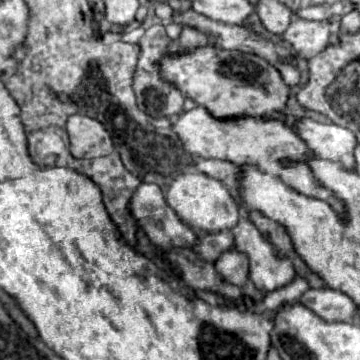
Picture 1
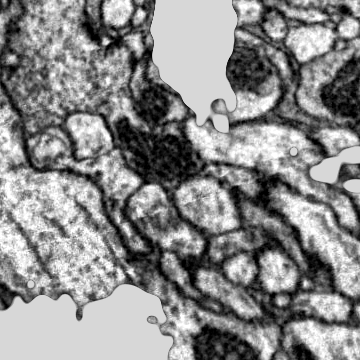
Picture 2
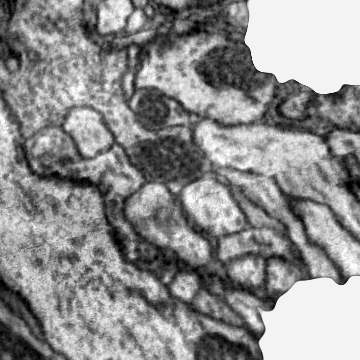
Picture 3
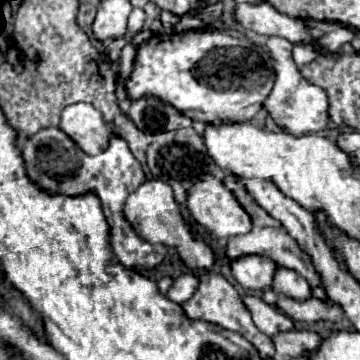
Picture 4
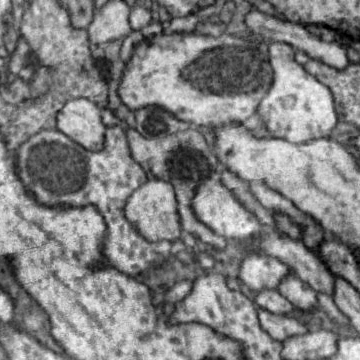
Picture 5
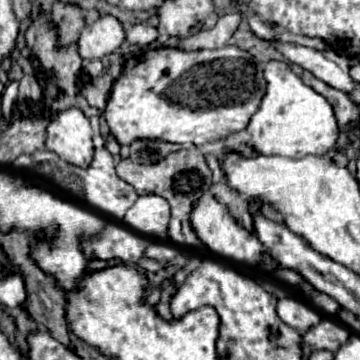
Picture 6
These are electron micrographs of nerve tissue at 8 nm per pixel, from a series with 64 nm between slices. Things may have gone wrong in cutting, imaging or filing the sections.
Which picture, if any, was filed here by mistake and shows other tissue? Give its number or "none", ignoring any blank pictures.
none

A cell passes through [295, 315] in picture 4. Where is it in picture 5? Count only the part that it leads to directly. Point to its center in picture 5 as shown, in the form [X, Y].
[274, 301]

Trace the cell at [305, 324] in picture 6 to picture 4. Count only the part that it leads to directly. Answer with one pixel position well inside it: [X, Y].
[267, 320]

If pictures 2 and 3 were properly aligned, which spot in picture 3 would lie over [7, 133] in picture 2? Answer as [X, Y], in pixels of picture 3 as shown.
[7, 133]

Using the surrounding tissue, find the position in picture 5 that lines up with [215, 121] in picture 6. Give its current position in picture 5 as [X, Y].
[220, 109]

